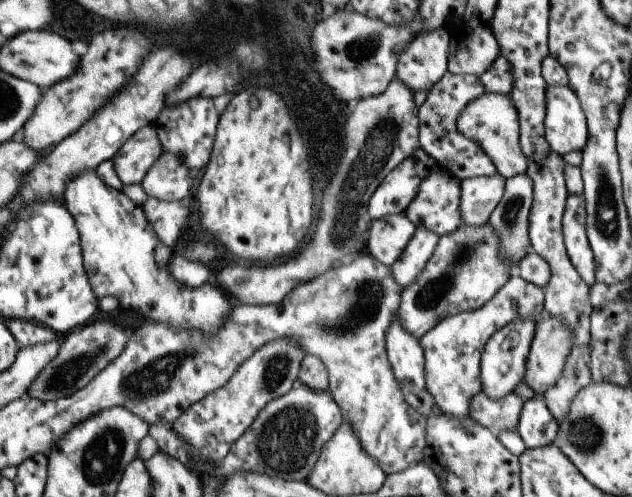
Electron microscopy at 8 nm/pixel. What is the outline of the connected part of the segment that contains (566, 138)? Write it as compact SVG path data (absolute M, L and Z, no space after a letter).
M546 85L544 108L544 140L550 150L560 156L566 152L581 152L588 140L588 128L573 90L567 85Z

